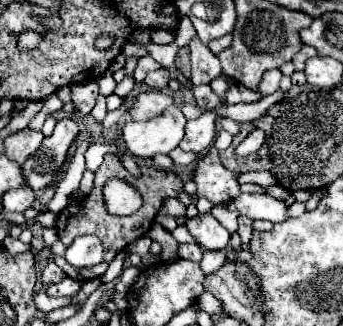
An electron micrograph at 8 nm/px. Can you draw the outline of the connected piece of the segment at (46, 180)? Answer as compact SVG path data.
M61 118L55 126L55 132L49 138L43 138L39 150L29 156L31 160L27 158L21 168L25 174L25 182L31 190L43 190L55 182L55 174L63 166L67 150L77 134L79 126L69 118Z

